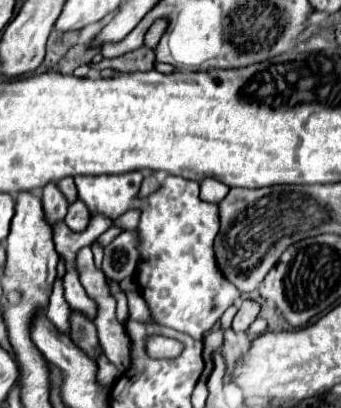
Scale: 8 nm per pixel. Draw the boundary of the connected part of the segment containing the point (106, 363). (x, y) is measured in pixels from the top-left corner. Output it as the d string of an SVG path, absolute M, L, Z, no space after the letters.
M100 356L98 358L98 382L102 386L110 388L118 376L120 376L120 370L114 364L110 364L110 360L106 356Z

